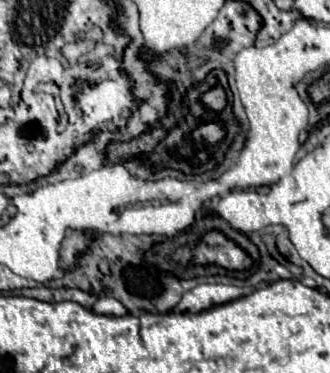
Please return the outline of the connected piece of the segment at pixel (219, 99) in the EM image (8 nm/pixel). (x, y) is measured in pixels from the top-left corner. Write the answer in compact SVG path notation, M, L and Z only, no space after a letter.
M213 88L213 90L209 90L205 96L203 96L203 102L209 106L209 108L213 108L213 110L221 110L223 106L225 106L225 92L221 90L221 88Z

